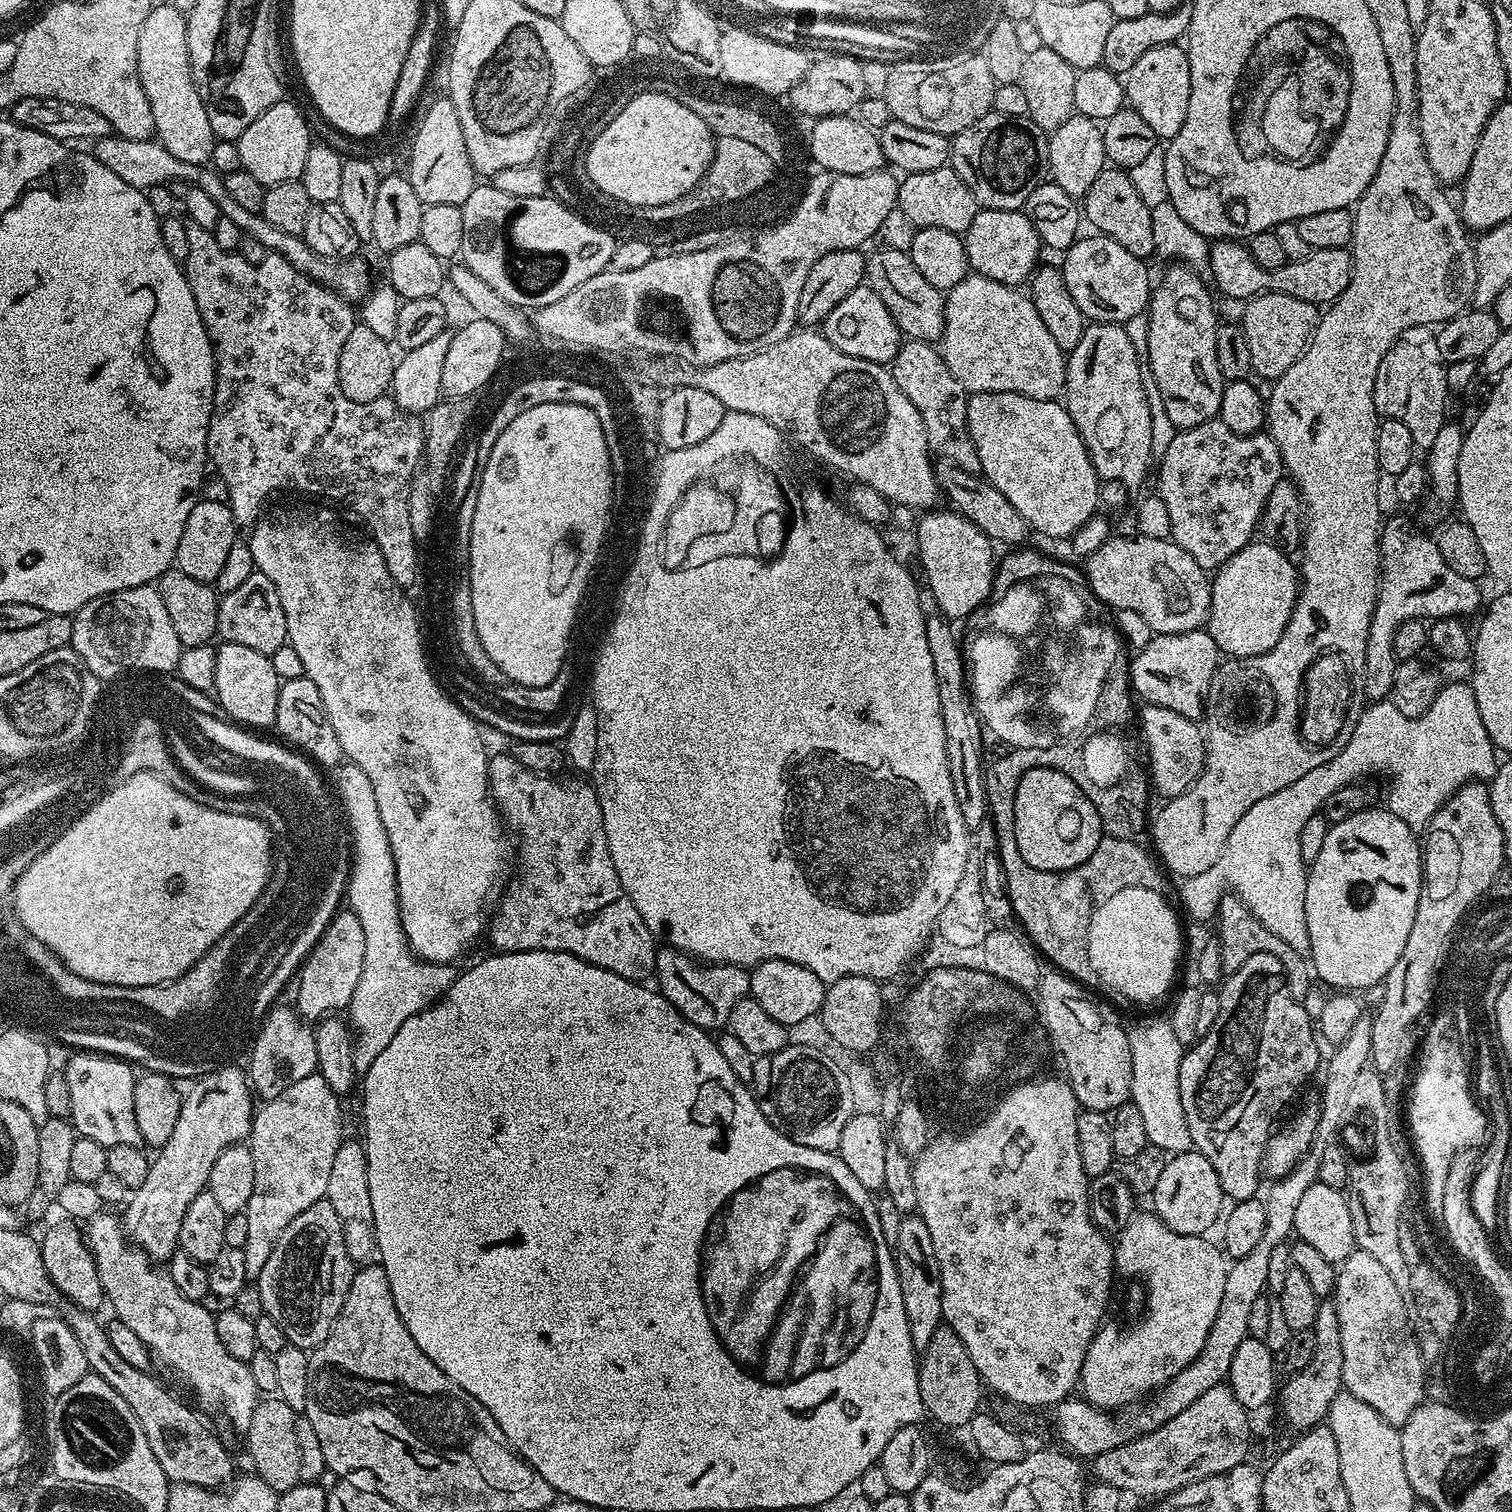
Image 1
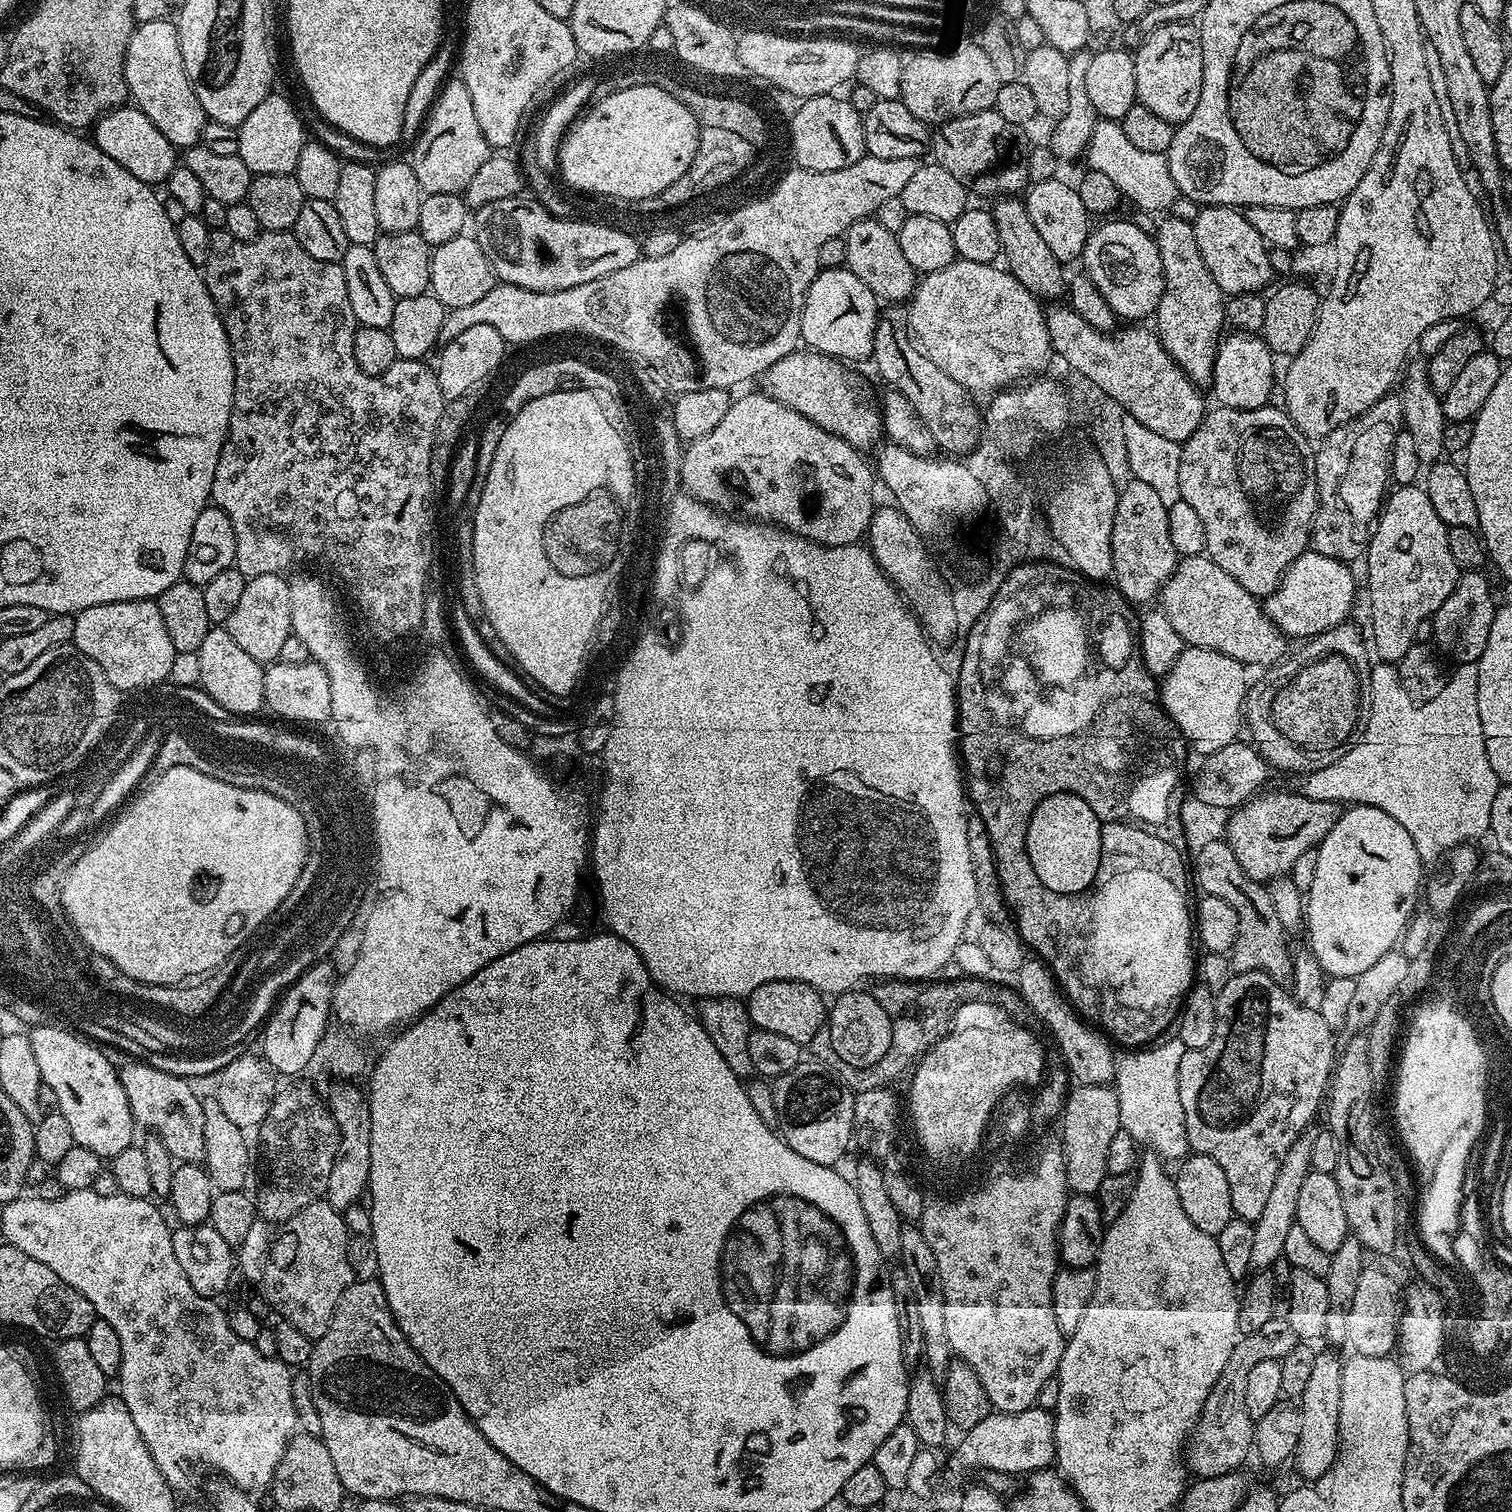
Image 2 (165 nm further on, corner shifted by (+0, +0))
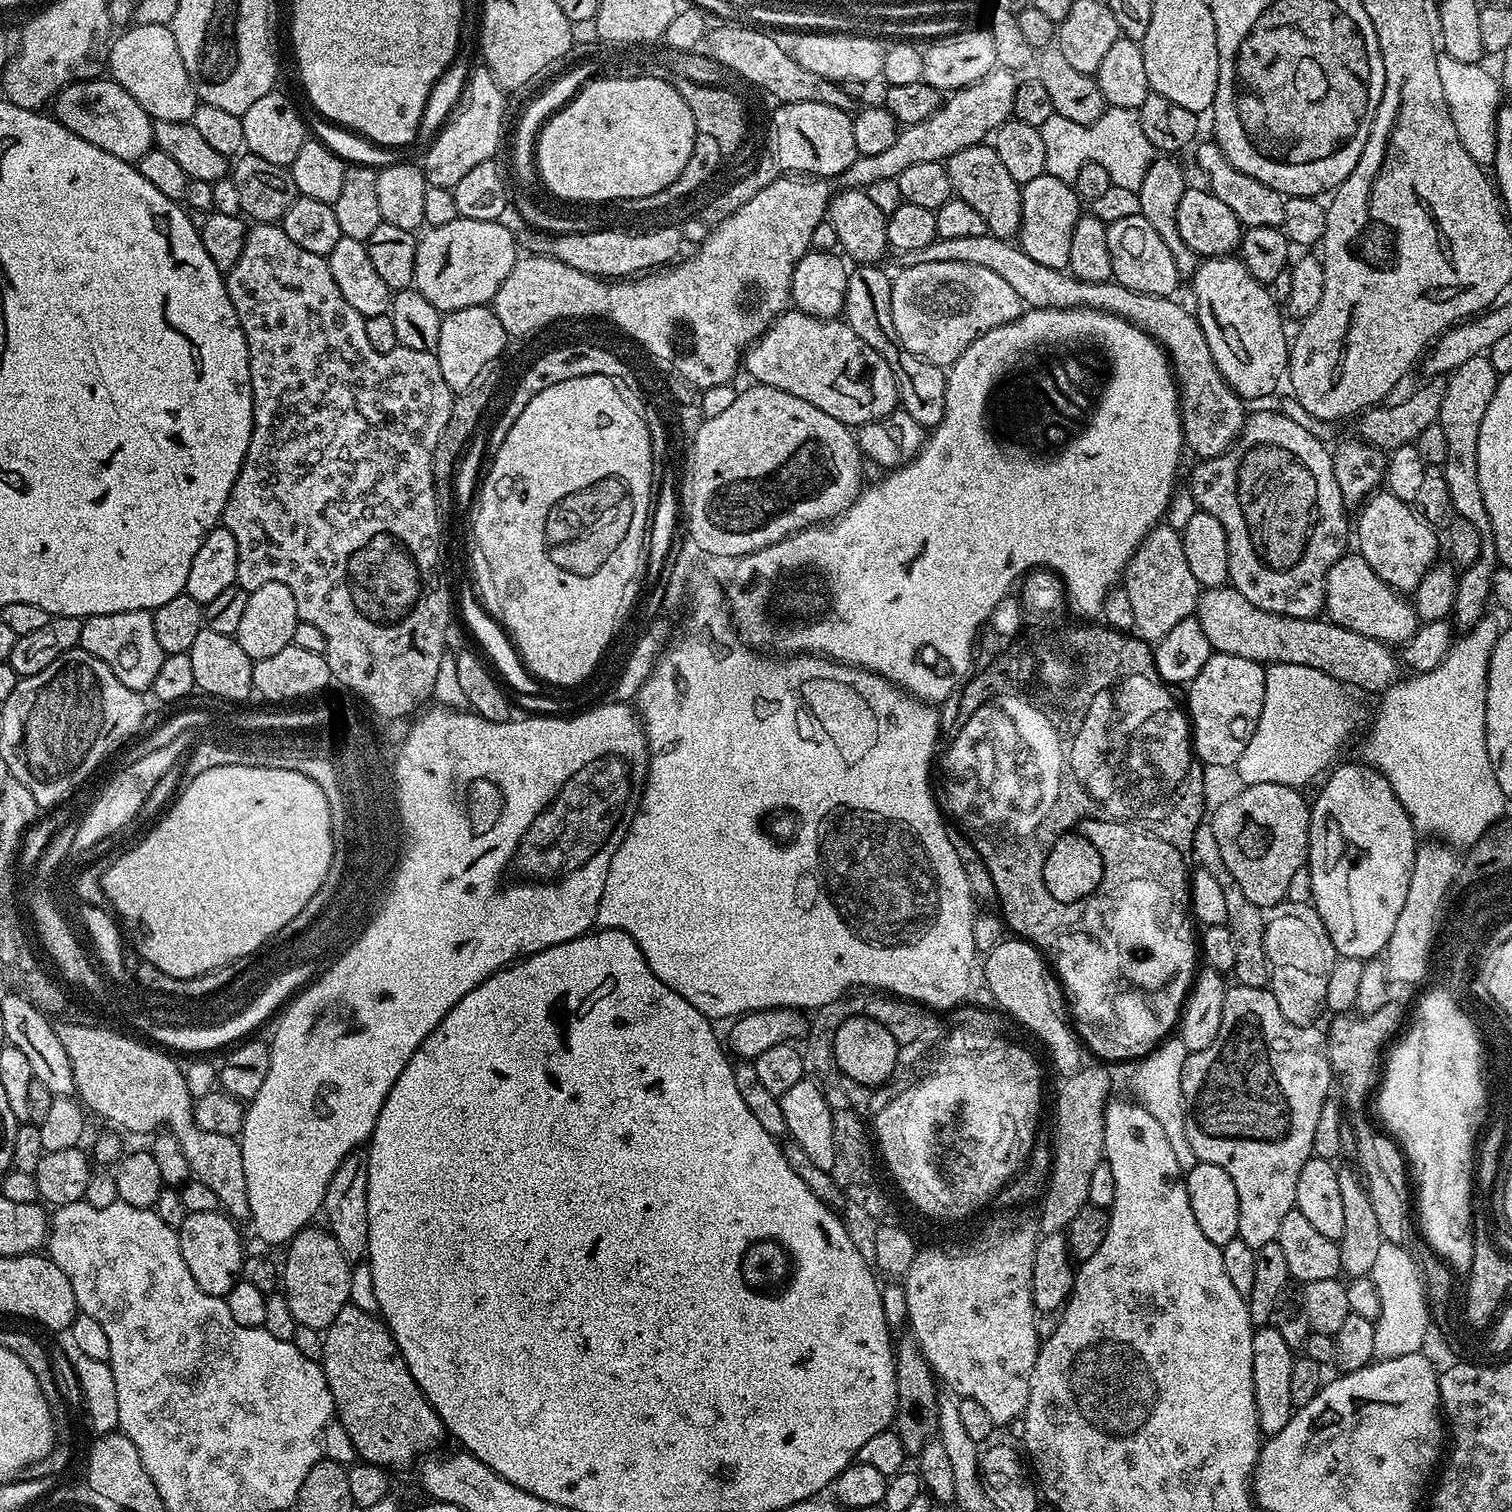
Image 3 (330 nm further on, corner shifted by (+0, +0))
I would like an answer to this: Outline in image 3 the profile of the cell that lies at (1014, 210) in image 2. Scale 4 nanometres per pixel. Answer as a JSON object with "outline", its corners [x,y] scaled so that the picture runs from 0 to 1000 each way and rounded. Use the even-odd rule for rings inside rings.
{"outline":[[[651,94],[639,97],[634,99],[634,102],[627,104],[626,110],[630,128],[647,139],[647,142],[652,147],[653,155],[669,159],[674,154],[676,147],[676,123],[668,116],[657,96]]]}

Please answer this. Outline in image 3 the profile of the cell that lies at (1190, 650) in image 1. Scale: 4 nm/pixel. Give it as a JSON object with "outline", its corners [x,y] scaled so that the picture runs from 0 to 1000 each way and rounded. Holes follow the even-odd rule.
{"outline":[[[802,431],[798,440],[795,440],[795,443],[792,443],[788,452],[785,453],[784,471],[787,474],[787,489],[790,493],[790,499],[796,505],[813,507],[819,505],[824,492],[827,491],[827,486],[831,483],[831,477],[835,472],[835,458],[837,456],[836,444],[837,440],[827,435],[819,435],[816,433]]]}

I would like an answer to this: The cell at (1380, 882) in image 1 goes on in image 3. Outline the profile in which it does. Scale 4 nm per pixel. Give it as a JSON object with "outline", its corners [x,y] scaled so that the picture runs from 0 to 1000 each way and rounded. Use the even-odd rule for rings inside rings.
{"outline":[[[901,504],[886,505],[884,505],[878,511],[877,515],[878,515],[878,517],[874,520],[873,524],[870,526],[870,530],[868,528],[866,532],[868,536],[866,538],[866,560],[865,560],[865,571],[864,573],[866,578],[868,598],[870,599],[874,610],[876,611],[880,622],[884,626],[884,633],[892,632],[896,635],[904,636],[912,633],[915,630],[915,627],[921,623],[921,618],[923,616],[922,615],[922,610],[925,607],[925,604],[927,603],[927,599],[930,597],[930,589],[933,589],[933,581],[935,575],[937,556],[934,542],[930,538],[927,530],[925,530],[925,525],[922,525],[919,517],[917,517],[917,515],[911,508],[906,508]]]}

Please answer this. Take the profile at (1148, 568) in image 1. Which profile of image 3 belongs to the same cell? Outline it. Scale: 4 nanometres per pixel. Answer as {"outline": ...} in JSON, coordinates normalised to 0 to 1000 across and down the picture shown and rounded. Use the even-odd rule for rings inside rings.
{"outline":[[[814,388],[794,391],[790,409],[793,411],[795,419],[800,422],[802,430],[816,433],[819,435],[827,435],[837,440],[858,438],[869,441],[886,450],[892,456],[900,455],[902,458],[909,459],[915,458],[925,447],[924,432],[913,423],[890,417],[878,409],[862,410],[832,403],[829,398],[824,398],[824,396],[821,396],[821,393],[819,393],[819,390]]]}

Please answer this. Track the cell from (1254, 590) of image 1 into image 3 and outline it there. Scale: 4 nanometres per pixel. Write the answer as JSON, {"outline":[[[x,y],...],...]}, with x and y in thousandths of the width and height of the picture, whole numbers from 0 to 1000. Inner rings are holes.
{"outline":[[[897,364],[886,368],[885,372],[878,376],[876,386],[876,405],[881,412],[896,417],[903,422],[913,423],[919,427],[926,427],[933,424],[938,416],[935,400],[911,382],[911,380],[906,377],[906,372],[903,372],[903,369]]]}

